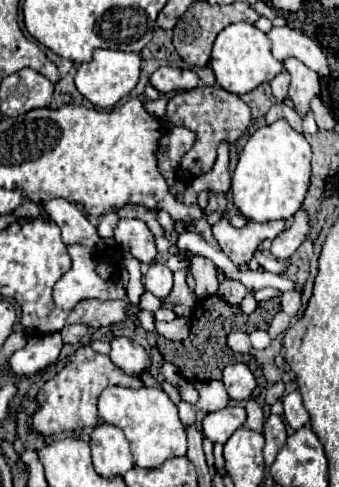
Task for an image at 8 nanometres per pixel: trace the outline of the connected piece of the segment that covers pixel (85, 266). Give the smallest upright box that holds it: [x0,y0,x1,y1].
[53,244,121,310]

